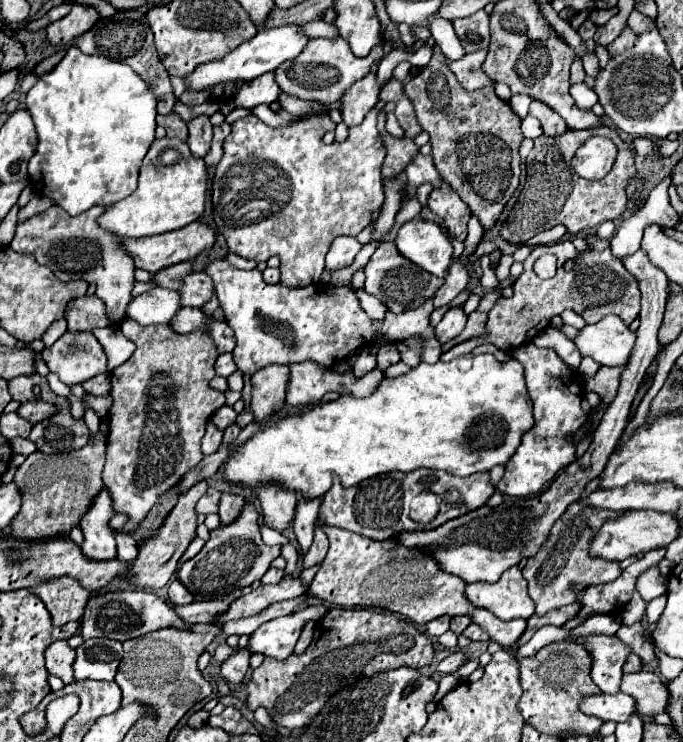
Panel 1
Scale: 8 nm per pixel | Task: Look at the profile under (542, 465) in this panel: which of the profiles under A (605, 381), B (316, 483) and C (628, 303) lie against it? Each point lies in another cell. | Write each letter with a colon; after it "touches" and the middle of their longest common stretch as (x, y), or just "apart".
A: touches (581, 384)
B: touches (532, 407)
C: touches (521, 345)

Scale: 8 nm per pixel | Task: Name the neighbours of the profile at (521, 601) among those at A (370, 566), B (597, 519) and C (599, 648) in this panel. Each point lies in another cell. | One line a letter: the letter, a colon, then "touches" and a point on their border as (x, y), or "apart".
A: touches (488, 609)
B: touches (527, 591)
C: apart

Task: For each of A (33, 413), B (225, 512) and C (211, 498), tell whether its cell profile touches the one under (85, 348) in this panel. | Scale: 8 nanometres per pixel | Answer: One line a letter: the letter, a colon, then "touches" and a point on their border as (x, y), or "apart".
A: apart
B: apart
C: apart

